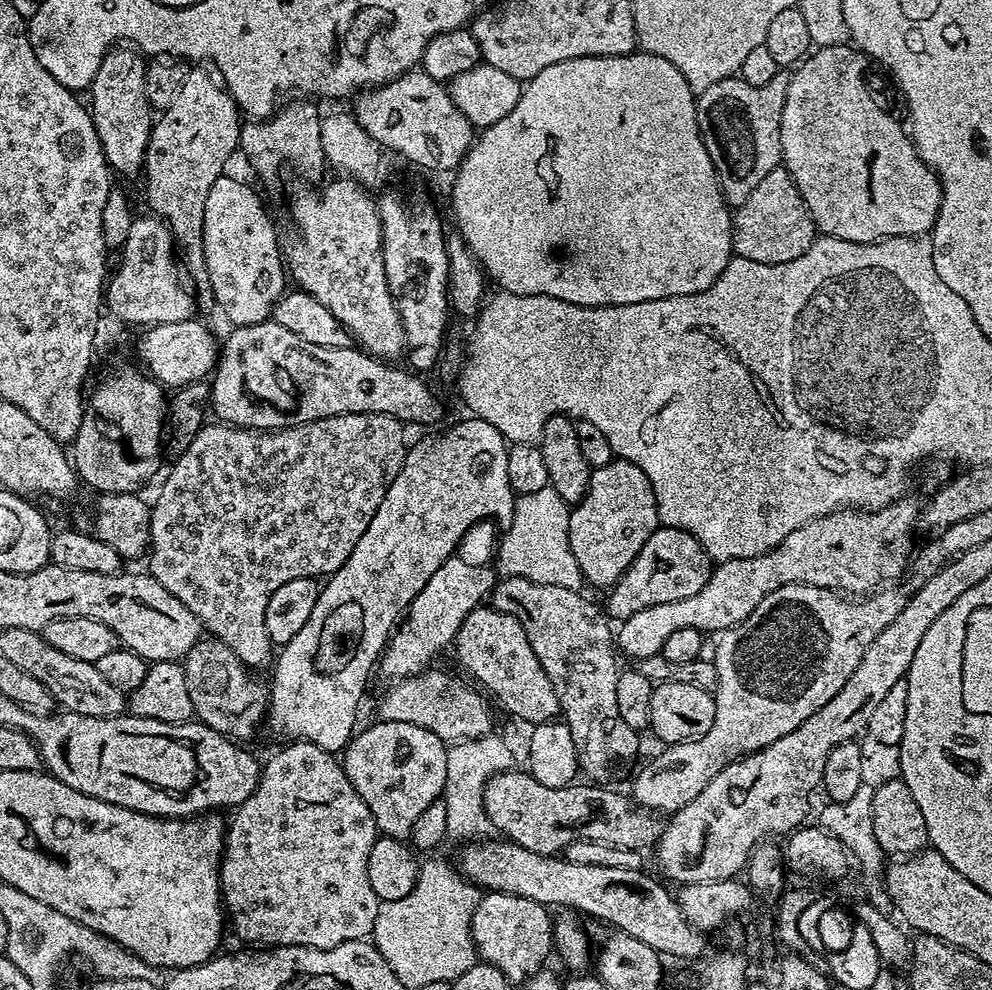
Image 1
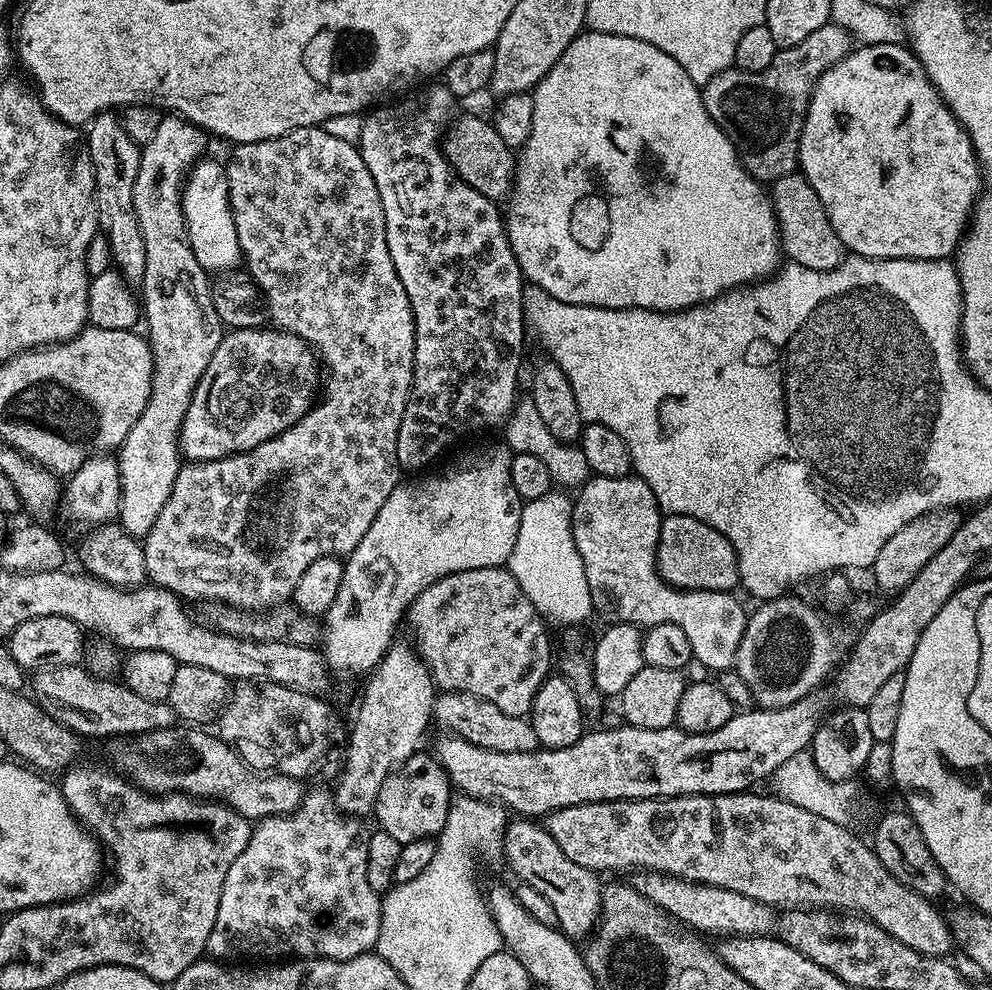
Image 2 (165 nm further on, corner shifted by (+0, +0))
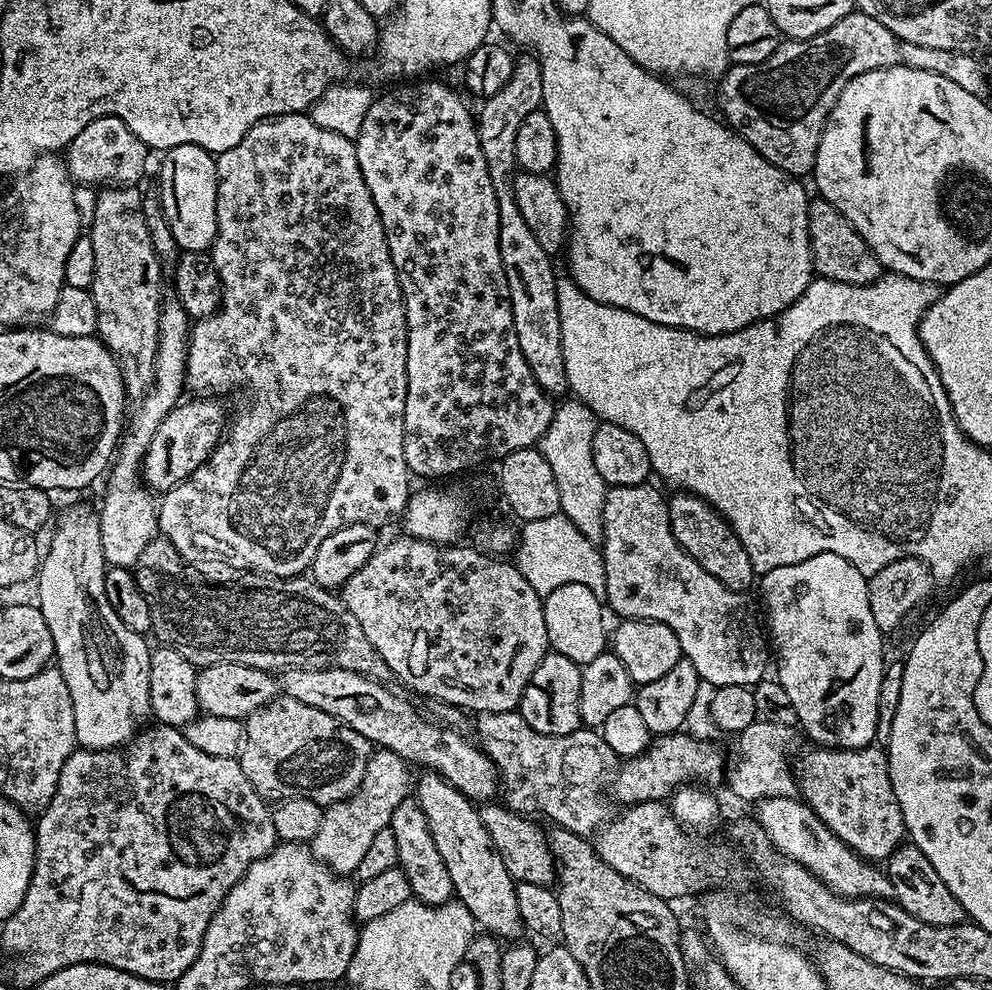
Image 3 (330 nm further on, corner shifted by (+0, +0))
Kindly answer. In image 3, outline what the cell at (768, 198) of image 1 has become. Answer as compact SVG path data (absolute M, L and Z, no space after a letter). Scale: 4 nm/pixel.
M816 198L808 205L808 233L812 247L812 267L817 277L847 284L869 284L880 279L878 258L866 246L862 234L830 202Z

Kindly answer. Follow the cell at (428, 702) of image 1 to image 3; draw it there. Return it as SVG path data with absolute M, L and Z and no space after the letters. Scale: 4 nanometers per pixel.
M519 711L481 712L475 720L477 736L475 739L482 751L496 763L498 780L502 785L502 796L504 792L502 800L511 812L533 814L532 812L540 811L542 815L549 816L553 820L551 822L553 825L576 832L585 838L591 837L609 819L608 804L604 801L600 783L603 782L604 775L606 780L613 771L618 757L610 750L610 746L599 731L582 726L576 732L561 736L538 734L538 730L531 728L520 717Z

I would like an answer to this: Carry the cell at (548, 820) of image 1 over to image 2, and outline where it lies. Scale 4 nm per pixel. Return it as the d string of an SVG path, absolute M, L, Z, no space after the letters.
M749 790L746 792L731 792L725 796L706 796L703 798L681 798L678 796L661 796L650 800L603 800L597 804L579 804L578 806L566 806L557 812L549 812L546 817L546 827L550 838L558 842L562 848L562 854L570 858L570 862L578 862L578 866L591 868L597 874L604 872L625 872L631 873L633 870L643 870L645 872L661 872L667 876L677 876L683 880L693 880L699 884L709 884L718 886L722 890L734 890L734 894L742 894L746 898L754 898L758 902L767 904L776 910L839 910L844 914L859 914L869 920L873 920L886 934L898 938L910 950L918 950L927 956L939 956L941 958L949 955L948 951L954 948L952 939L952 929L946 916L943 916L935 908L933 901L929 897L918 894L910 890L882 862L876 857L876 853L871 843L859 840L857 833L851 828L838 826L838 822L830 822L830 818L821 818L818 814L810 814L810 810L802 810L802 806L794 806L794 802L779 800L774 794L759 796L759 791Z

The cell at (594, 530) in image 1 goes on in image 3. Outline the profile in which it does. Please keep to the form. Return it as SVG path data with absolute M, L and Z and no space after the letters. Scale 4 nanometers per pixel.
M645 482L645 483L642 483L642 484L635 484L635 485L634 485L634 486L618 486L618 487L617 487L617 488L613 488L613 487L609 487L609 489L608 489L608 493L607 493L607 494L606 494L606 500L605 500L605 502L604 502L604 509L603 509L603 510L602 510L602 522L603 522L603 523L604 523L604 534L603 534L603 537L602 537L602 555L603 555L603 558L604 558L604 573L605 573L605 574L606 574L606 604L607 604L607 607L608 607L608 608L609 608L609 609L611 609L611 611L612 611L612 608L613 608L613 610L614 610L614 611L616 611L616 612L617 612L617 614L618 614L618 615L617 615L617 617L620 617L620 618L623 618L623 619L626 619L626 620L653 620L653 621L654 621L654 622L662 622L662 623L663 623L663 624L665 624L665 625L666 625L666 626L670 626L670 630L674 630L674 634L678 634L678 642L679 642L679 643L680 643L680 650L681 650L681 653L682 653L682 656L683 656L683 659L685 659L685 660L689 660L689 661L690 661L690 662L694 662L694 670L698 670L698 674L699 674L699 675L700 675L700 678L701 678L701 681L703 681L703 683L706 683L706 684L711 684L711 685L712 685L712 687L713 687L713 689L718 689L718 688L721 688L721 687L722 687L722 686L753 686L753 685L756 685L756 684L757 684L757 683L759 683L759 682L760 682L760 681L761 681L761 680L763 680L763 679L765 679L765 676L766 676L766 673L767 673L767 672L764 672L764 671L766 671L766 670L767 670L767 668L768 668L768 648L769 648L769 649L770 649L770 644L769 644L769 641L768 641L768 640L767 640L767 639L766 639L766 632L765 632L765 629L764 629L764 628L763 628L763 627L762 627L762 624L761 624L761 628L762 628L762 629L760 629L760 624L759 624L759 622L758 622L758 621L756 621L756 616L755 616L755 614L754 614L754 613L752 613L752 608L751 608L751 606L750 606L750 605L748 605L748 600L747 600L747 599L748 599L748 598L749 598L749 597L748 597L748 596L747 596L747 595L745 595L745 593L742 593L742 592L735 592L735 591L734 591L734 590L730 590L730 589L729 589L729 588L727 588L727 587L726 587L726 586L722 586L722 582L718 582L718 578L714 578L714 574L706 574L706 570L702 570L702 566L698 566L698 562L694 562L694 558L690 558L690 554L686 554L686 550L682 550L682 546L678 546L678 542L677 542L677 541L676 541L676 539L675 539L675 538L674 538L674 534L673 534L673 533L672 533L672 531L671 531L671 530L670 530L670 514L669 514L669 513L668 513L668 500L667 500L667 499L666 499L666 496L663 496L663 494L662 494L662 493L660 493L660 492L659 492L659 490L658 490L658 489L656 489L656 488L651 488L651 486L650 486L650 485L651 485L651 483L648 483L648 482Z

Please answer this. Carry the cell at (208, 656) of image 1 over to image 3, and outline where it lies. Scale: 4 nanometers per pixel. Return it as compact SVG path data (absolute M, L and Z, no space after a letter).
M283 694L276 695L269 704L250 713L243 721L243 726L244 738L238 753L242 774L246 774L254 790L268 802L289 800L291 796L297 796L310 798L321 806L336 804L358 790L366 774L366 762L374 751L373 745L362 738L362 734L341 724L336 717Z

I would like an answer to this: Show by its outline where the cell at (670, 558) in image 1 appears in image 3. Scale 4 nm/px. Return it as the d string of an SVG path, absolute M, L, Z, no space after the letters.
M677 491L673 496L676 497L668 500L668 513L670 530L678 546L682 546L682 550L686 550L686 554L690 554L690 558L694 558L694 562L698 562L698 566L706 570L706 574L714 574L714 578L718 578L722 586L735 592L747 593L751 584L753 587L758 574L750 566L750 557L746 550L742 550L742 542L738 542L732 527L724 521L720 513L715 512L693 492Z

